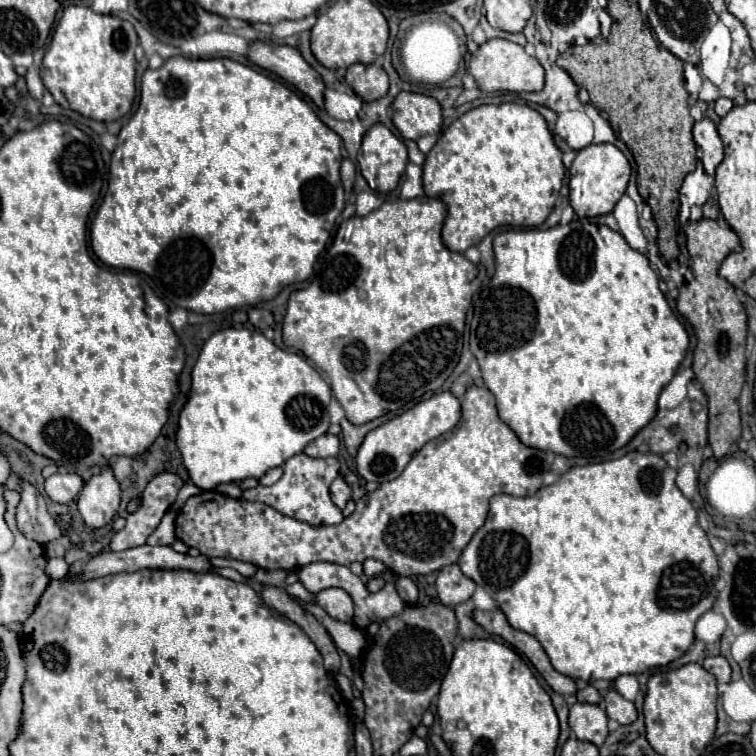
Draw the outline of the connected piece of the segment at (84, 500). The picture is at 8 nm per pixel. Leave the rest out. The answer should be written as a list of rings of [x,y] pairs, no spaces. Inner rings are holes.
[[[103,466],[99,474],[91,476],[91,480],[85,482],[77,508],[89,528],[101,528],[109,524],[119,508],[121,488],[113,474],[111,466]]]

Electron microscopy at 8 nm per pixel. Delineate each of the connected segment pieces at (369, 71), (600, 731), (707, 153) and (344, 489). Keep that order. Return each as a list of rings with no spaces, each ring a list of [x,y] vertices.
[[[353,64],[353,66],[349,66],[347,74],[345,74],[345,82],[365,102],[379,100],[389,90],[389,78],[387,78],[385,70],[375,66],[375,64]]]
[[[575,702],[569,708],[569,726],[579,740],[601,746],[607,738],[607,714],[597,704]]]
[[[709,118],[695,122],[693,138],[695,138],[697,146],[703,150],[703,158],[701,158],[703,170],[707,170],[707,174],[715,176],[715,170],[723,160],[723,142],[717,134],[715,124]]]
[[[337,476],[335,480],[333,480],[333,484],[331,484],[331,500],[333,500],[333,504],[337,506],[337,508],[345,508],[345,504],[351,500],[351,488],[349,488],[349,484],[341,478],[341,476]]]

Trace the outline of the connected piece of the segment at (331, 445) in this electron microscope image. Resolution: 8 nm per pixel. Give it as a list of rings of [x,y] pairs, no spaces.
[[[323,434],[319,436],[315,442],[307,444],[303,450],[307,456],[311,458],[329,458],[329,456],[337,456],[339,452],[339,438],[333,434]]]

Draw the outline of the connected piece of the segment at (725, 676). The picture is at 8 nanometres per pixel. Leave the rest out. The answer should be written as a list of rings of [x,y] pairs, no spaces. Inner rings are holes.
[[[721,654],[719,656],[707,656],[703,660],[703,668],[707,672],[711,672],[717,678],[717,682],[729,682],[731,680],[731,668]]]

